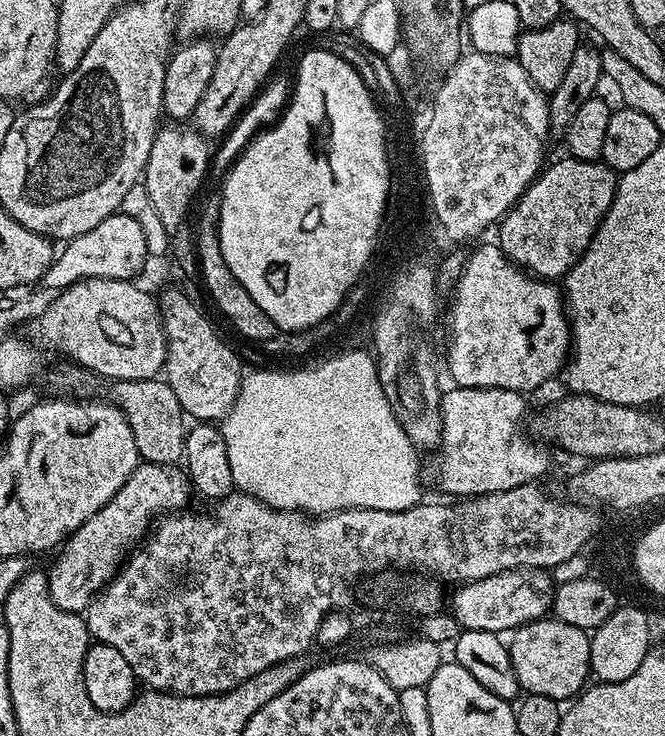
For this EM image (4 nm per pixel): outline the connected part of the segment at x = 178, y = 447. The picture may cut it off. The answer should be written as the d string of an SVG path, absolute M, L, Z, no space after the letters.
M113 380L107 385L107 399L124 411L134 434L134 446L138 446L141 461L150 464L179 465L184 459L184 438L186 435L186 413L178 402L168 381L155 380Z

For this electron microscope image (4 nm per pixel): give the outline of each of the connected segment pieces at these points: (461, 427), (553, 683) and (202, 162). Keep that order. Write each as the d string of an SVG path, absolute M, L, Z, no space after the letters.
M449 387L441 395L442 434L436 460L436 484L452 498L475 498L489 496L491 492L514 490L523 484L539 481L539 476L548 468L549 449L535 439L528 440L524 433L524 415L528 404L523 395L514 390L501 388L458 388Z
M555 618L532 620L515 629L507 645L514 674L525 693L546 694L546 698L568 702L589 683L590 636L583 628Z
M168 122L156 129L156 137L150 150L150 158L144 167L142 177L142 189L148 195L151 206L154 206L155 213L158 214L159 221L165 226L170 234L176 234L176 231L184 224L184 219L188 216L188 207L192 204L192 199L196 196L196 191L200 188L200 183L205 182L209 175L210 167L210 148L209 141L196 131L195 127L185 126L180 122Z

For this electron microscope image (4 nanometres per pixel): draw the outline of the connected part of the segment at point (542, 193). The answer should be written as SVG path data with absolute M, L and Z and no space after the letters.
M565 155L563 159L554 161L549 168L547 165L498 224L498 229L500 228L498 243L505 256L525 272L553 282L566 275L578 262L582 253L588 249L602 218L614 202L618 179L617 173L600 160L575 160L569 155Z

